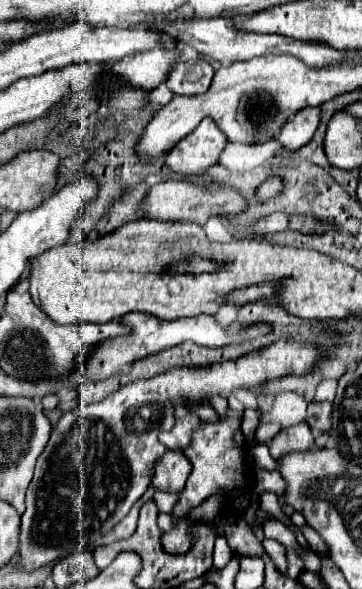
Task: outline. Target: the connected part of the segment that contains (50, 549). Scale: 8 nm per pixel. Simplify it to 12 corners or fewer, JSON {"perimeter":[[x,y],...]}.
{"perimeter":[[277,340],[65,412],[19,526],[27,572],[127,516],[175,404],[303,376],[325,344]]}

